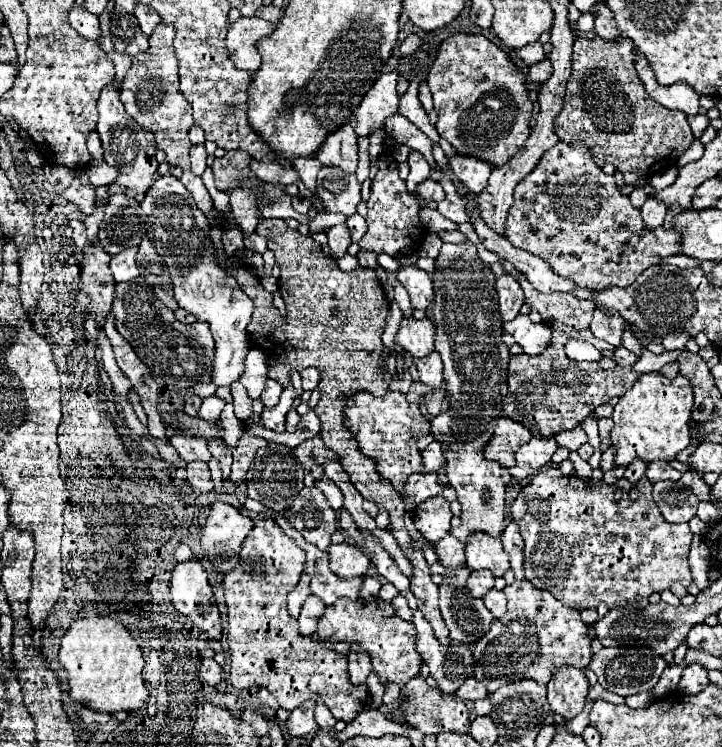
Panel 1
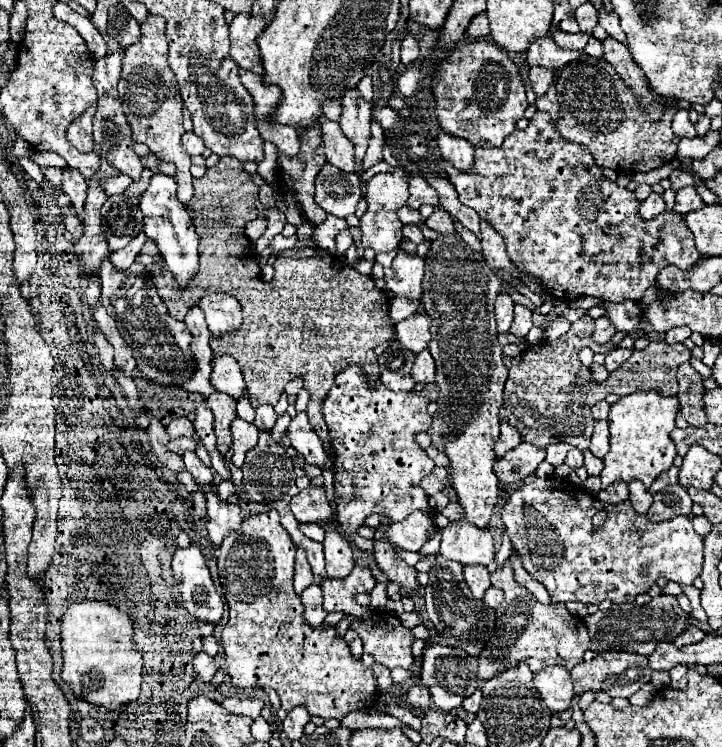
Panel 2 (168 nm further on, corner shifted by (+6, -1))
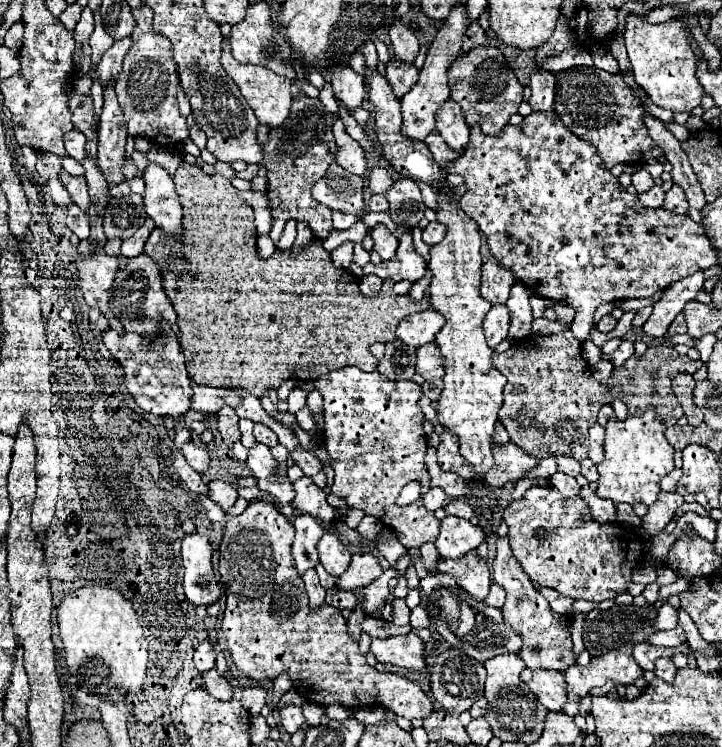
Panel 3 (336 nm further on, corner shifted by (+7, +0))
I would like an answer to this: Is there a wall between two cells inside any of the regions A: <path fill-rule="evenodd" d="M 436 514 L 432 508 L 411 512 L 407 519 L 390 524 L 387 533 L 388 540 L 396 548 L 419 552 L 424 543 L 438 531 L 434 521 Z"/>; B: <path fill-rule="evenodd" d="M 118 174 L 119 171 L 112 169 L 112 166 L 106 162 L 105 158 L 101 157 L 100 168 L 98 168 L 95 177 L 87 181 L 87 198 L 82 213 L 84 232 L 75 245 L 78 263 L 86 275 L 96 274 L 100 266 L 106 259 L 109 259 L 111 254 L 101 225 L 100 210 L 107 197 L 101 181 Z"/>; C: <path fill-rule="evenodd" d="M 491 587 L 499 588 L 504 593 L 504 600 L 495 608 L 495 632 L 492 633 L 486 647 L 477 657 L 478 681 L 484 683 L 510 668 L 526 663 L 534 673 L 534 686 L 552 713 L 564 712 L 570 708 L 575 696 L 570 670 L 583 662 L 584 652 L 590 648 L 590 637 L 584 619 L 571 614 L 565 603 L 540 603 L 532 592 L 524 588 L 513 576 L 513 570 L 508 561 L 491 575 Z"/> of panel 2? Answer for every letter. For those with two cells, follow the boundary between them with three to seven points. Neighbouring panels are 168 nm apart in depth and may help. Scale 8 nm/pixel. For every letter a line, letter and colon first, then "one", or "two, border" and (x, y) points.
A: one
B: one
C: two, border (569, 670), (559, 664), (554, 664), (534, 673)

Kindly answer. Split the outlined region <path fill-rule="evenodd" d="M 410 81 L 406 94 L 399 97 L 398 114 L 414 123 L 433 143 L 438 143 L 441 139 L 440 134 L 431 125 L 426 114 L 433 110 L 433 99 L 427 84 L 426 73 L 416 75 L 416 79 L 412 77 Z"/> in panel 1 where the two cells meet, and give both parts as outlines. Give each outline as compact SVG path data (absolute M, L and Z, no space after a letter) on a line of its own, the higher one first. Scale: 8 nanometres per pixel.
M424 72L422 75L416 75L416 79L412 77L406 94L399 97L398 114L403 115L408 121L414 123L433 143L438 143L441 139L440 134L431 125L426 114L427 111L422 107L419 99L419 85L425 79L426 73Z
M426 79L421 81L419 85L419 99L422 107L424 107L427 112L433 110L433 99Z

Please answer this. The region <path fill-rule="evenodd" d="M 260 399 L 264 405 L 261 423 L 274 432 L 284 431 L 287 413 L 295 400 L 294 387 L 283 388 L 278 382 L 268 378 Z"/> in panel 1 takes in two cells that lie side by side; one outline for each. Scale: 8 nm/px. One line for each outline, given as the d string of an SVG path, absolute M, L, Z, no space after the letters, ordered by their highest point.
M268 378L266 380L266 385L260 395L262 399L263 409L271 409L276 407L280 397L282 396L283 387L278 382L273 381L273 379Z
M288 386L283 388L282 396L276 407L264 409L261 415L261 423L274 432L282 432L285 430L285 422L287 413L292 408L295 400L294 387Z

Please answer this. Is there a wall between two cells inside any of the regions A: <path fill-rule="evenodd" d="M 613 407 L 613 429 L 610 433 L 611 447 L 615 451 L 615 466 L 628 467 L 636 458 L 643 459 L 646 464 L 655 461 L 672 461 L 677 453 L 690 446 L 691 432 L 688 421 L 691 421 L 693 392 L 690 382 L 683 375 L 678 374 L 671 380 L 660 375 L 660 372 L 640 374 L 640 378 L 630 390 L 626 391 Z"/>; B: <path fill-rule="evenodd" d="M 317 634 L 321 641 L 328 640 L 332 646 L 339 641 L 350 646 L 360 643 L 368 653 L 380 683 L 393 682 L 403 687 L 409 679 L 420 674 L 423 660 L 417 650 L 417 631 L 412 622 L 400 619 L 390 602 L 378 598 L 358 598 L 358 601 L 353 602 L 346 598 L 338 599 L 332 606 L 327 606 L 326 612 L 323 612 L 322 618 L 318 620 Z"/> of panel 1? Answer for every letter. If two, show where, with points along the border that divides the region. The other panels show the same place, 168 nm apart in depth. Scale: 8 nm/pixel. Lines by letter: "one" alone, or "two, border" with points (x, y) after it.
A: one
B: one

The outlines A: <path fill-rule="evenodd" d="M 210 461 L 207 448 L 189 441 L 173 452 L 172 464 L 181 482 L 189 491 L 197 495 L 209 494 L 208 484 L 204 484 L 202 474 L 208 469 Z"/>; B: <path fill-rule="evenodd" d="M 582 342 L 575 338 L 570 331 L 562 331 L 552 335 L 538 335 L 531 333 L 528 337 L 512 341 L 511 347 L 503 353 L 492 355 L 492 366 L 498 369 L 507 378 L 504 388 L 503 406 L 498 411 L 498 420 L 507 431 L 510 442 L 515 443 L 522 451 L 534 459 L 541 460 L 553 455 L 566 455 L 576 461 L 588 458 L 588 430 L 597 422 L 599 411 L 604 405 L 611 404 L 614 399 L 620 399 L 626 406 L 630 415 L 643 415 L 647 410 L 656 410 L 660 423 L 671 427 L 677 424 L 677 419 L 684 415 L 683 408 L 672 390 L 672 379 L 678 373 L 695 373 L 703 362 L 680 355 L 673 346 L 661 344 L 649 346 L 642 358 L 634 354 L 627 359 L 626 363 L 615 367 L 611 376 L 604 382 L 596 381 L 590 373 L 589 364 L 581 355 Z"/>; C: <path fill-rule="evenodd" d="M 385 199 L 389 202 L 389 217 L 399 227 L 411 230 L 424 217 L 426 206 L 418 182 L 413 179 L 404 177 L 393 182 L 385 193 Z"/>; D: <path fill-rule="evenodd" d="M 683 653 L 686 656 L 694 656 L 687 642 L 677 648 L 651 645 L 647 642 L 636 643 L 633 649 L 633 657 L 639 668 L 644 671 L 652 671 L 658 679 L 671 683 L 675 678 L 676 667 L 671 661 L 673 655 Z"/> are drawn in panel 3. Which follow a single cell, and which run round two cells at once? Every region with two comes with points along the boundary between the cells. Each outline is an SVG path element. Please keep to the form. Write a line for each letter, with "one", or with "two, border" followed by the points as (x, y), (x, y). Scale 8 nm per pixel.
A: two, border (179, 449), (186, 462), (196, 472), (201, 474)
B: one
C: one
D: two, border (670, 658), (668, 656), (658, 658), (654, 662), (652, 671)

